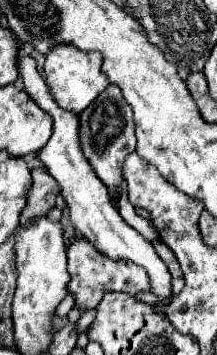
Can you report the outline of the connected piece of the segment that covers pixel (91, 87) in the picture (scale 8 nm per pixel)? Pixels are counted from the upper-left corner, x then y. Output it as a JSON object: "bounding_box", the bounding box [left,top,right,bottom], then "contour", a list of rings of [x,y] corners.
{"bounding_box":[44,45,108,113],"contour":[[[56,45],[54,49],[50,49],[46,55],[44,73],[56,103],[70,113],[82,113],[82,109],[94,103],[96,97],[108,87],[108,77],[102,73],[100,67],[102,67],[100,53],[84,53],[74,45]]]}

